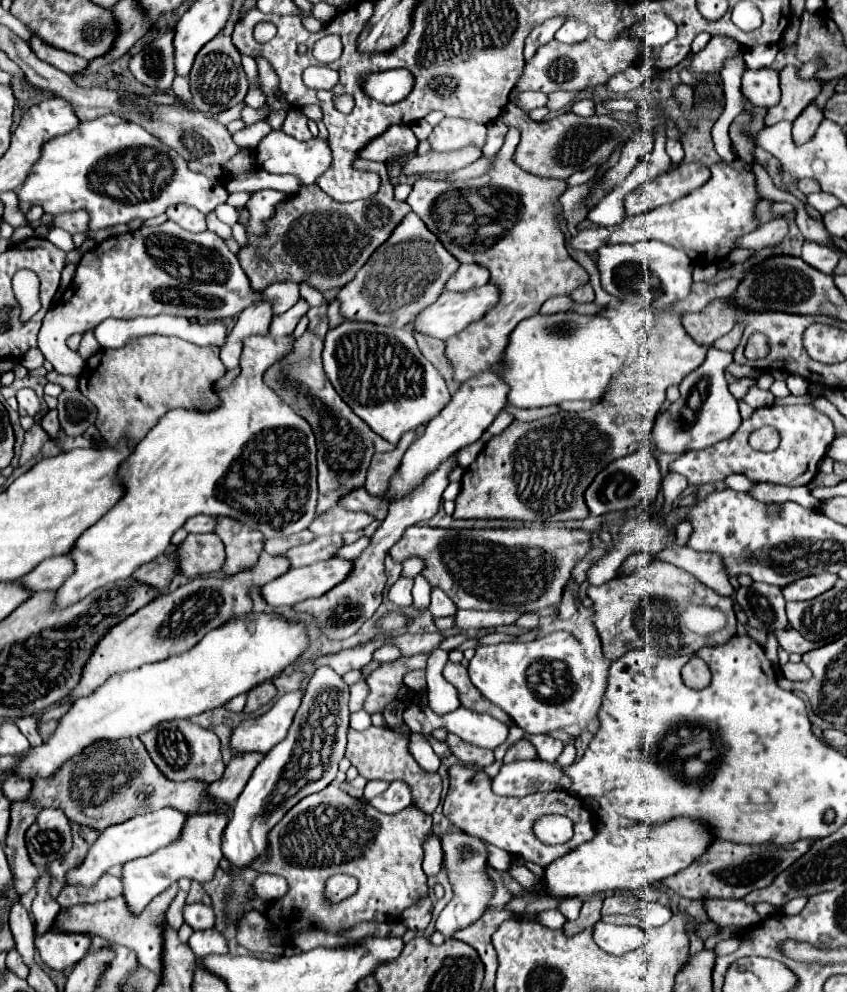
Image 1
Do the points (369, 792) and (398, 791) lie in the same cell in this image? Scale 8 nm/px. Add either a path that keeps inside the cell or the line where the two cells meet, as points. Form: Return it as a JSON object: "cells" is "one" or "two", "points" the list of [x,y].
{"cells":"two","points":[[369,802],[371,799],[377,797],[377,795],[383,793],[383,791],[386,791],[389,788],[389,782]]}

